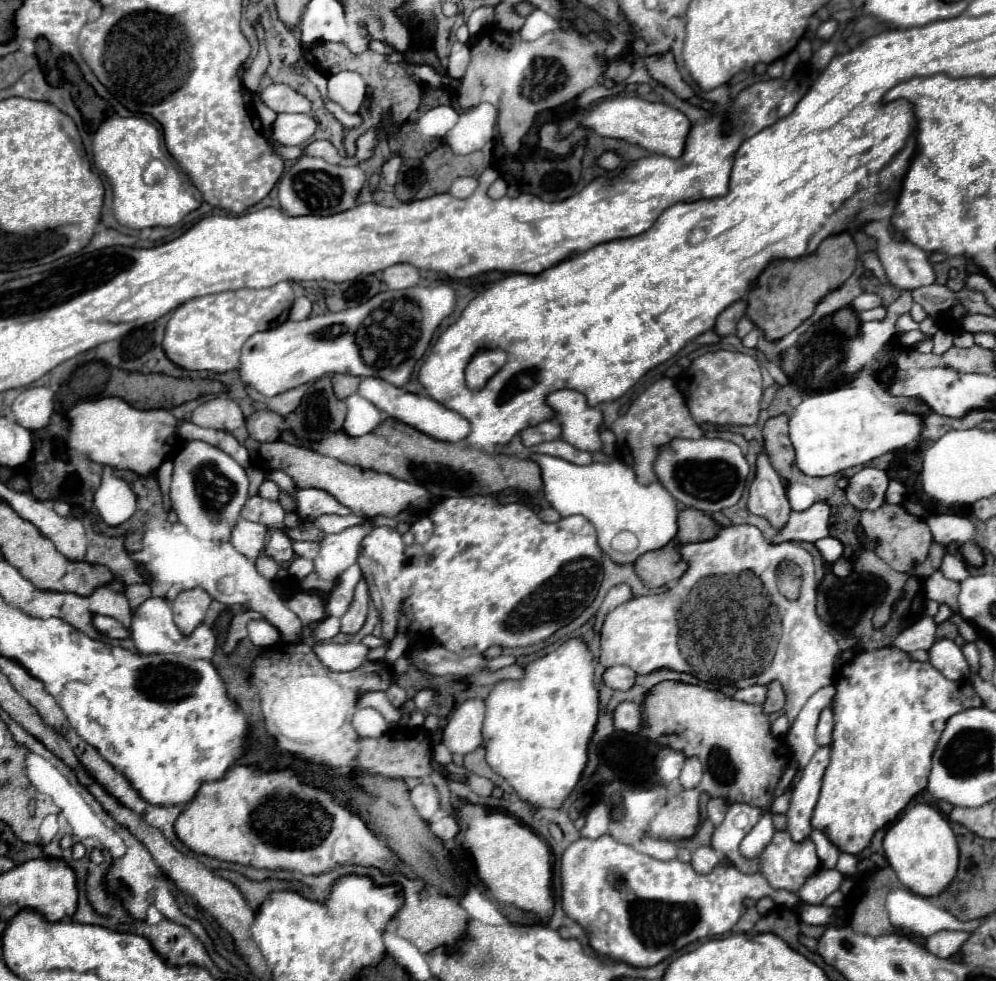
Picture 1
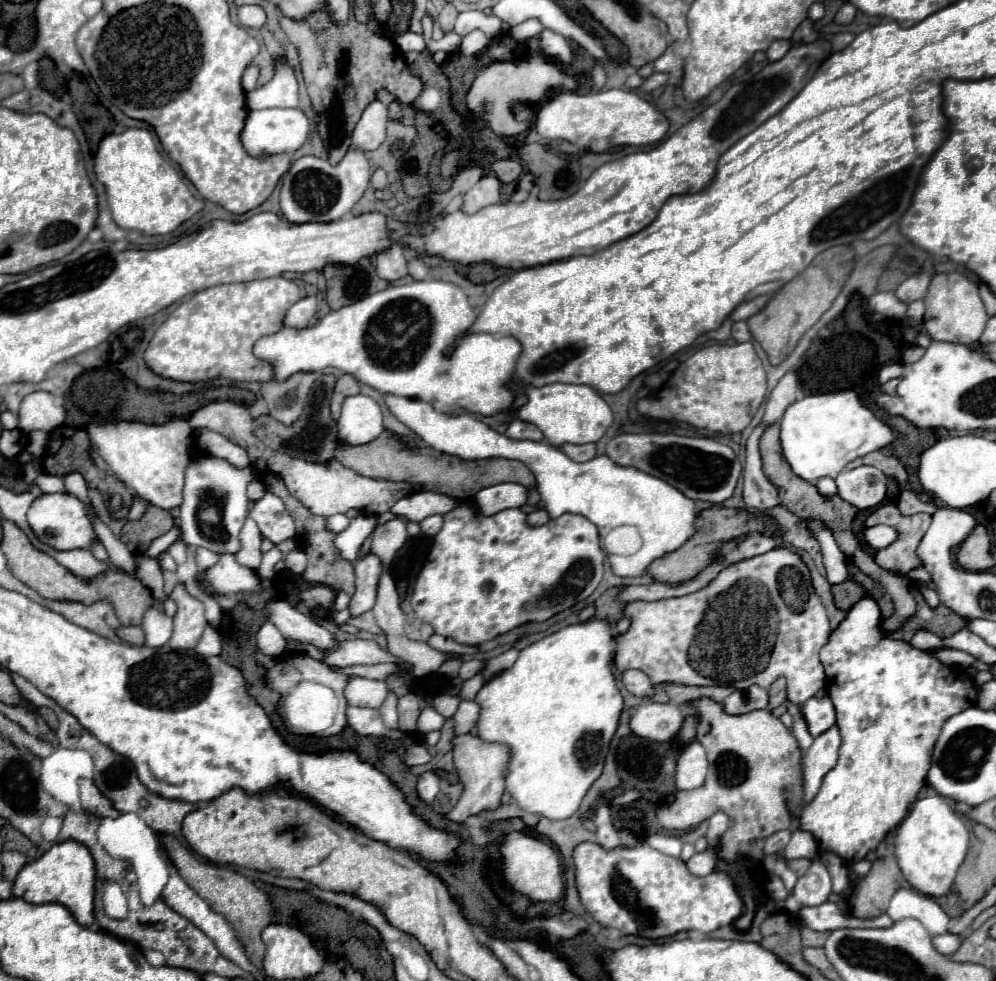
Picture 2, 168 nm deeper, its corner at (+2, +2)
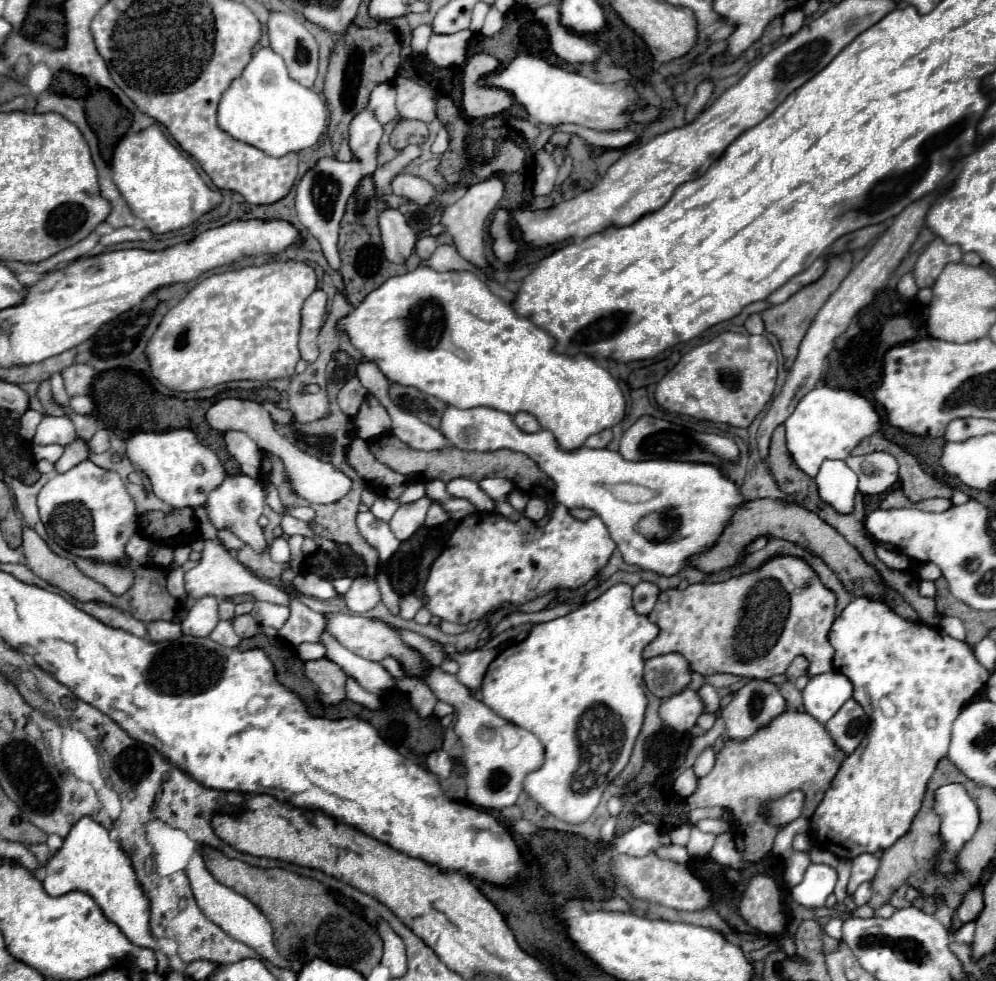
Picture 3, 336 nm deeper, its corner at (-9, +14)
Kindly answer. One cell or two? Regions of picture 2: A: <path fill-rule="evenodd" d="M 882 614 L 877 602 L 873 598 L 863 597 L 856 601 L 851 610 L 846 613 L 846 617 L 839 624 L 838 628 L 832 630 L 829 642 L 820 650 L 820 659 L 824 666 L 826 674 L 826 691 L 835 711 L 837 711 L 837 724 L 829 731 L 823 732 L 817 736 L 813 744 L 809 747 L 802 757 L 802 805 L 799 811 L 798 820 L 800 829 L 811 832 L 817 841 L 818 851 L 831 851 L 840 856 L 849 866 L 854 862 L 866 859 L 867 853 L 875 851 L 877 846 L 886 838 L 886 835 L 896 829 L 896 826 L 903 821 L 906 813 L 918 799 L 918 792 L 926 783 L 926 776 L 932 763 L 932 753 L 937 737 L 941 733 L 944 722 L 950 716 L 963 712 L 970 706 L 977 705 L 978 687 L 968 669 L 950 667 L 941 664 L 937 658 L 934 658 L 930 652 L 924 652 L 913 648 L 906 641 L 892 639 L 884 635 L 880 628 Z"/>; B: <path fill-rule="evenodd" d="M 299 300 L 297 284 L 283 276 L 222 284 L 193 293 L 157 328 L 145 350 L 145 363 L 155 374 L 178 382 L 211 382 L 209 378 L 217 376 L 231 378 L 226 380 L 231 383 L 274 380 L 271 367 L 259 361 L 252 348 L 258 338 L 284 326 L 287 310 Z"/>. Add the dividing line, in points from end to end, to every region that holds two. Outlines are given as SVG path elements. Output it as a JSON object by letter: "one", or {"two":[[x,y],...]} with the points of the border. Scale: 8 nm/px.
{"A":{"two":[[837,724],[840,744],[836,763],[822,777],[812,800],[803,806]]},"B":"one"}

